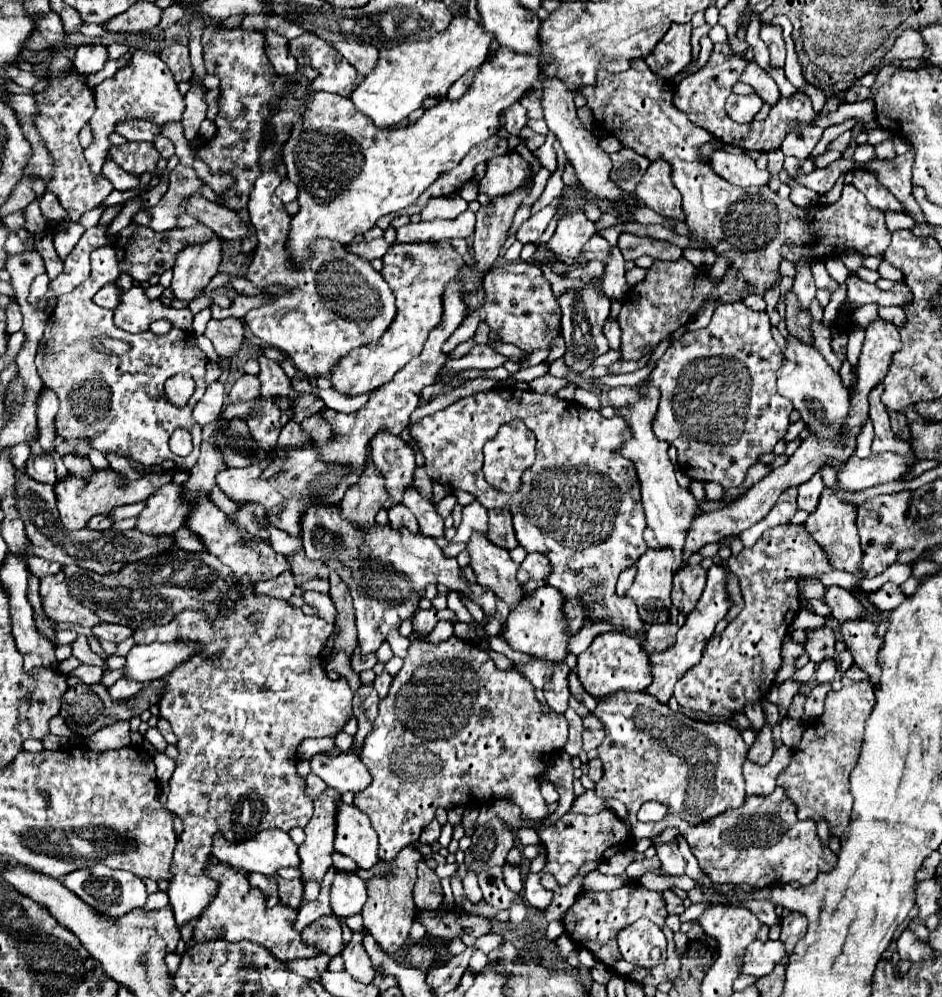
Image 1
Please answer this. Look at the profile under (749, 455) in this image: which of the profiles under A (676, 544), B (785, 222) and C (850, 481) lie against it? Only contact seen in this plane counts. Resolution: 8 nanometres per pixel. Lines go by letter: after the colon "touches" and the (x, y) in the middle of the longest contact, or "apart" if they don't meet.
A: touches (655, 413)
B: touches (728, 304)
C: apart

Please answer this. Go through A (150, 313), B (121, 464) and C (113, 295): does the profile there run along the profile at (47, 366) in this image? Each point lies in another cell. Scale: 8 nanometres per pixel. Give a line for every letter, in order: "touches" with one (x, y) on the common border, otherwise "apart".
A: touches (124, 329)
B: touches (116, 453)
C: touches (96, 294)

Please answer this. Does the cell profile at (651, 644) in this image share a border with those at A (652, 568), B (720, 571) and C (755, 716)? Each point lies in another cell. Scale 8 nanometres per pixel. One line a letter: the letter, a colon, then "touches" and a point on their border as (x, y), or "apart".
A: touches (660, 623)
B: touches (670, 646)
C: apart

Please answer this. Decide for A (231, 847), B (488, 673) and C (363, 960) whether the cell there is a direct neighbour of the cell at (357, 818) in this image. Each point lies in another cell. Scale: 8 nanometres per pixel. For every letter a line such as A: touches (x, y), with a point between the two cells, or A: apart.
A: apart
B: touches (372, 828)
C: apart

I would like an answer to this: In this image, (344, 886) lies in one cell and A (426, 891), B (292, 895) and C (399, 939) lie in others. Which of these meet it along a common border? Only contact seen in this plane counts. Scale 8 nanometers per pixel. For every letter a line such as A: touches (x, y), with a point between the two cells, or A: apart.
A: apart
B: apart
C: touches (367, 899)

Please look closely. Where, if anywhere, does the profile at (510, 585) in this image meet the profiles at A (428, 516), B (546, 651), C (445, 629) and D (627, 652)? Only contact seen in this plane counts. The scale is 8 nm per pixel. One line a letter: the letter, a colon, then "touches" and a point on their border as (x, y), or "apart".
A: apart
B: touches (520, 600)
C: apart
D: apart

